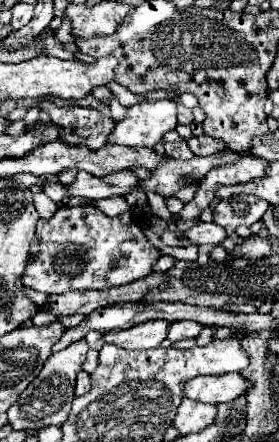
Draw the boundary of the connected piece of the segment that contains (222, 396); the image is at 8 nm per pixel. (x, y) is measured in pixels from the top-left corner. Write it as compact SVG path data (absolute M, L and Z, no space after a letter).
M225 373L219 377L205 375L195 377L189 385L185 385L185 397L203 403L227 403L245 395L251 387L253 383L241 373Z

